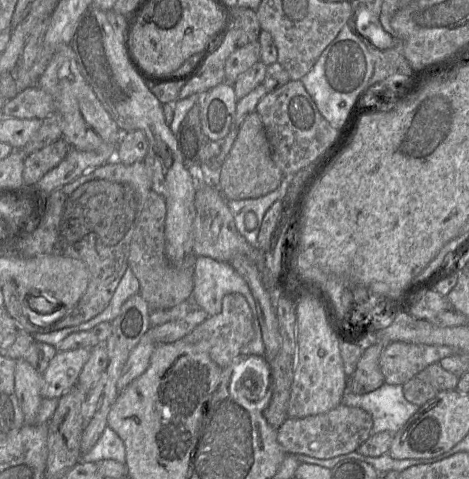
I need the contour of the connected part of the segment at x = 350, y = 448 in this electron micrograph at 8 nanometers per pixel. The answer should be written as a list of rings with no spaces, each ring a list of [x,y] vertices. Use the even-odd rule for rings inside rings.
[[[340,404],[322,414],[304,418],[287,417],[277,428],[277,441],[287,453],[330,459],[356,451],[370,437],[372,427],[372,416],[368,412]]]

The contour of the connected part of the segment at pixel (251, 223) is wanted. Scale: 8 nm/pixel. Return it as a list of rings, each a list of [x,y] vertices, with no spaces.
[[[283,175],[280,186],[264,196],[228,201],[238,231],[253,247],[257,246],[257,237],[265,213],[276,200],[283,200],[285,194],[286,179]]]

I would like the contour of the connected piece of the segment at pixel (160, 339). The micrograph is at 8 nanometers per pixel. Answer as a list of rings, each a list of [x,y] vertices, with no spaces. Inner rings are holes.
[[[203,309],[190,312],[184,318],[151,327],[146,335],[155,344],[172,343],[189,334],[209,315]]]

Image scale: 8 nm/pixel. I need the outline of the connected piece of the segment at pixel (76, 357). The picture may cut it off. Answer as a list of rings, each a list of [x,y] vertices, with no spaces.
[[[87,348],[57,351],[43,373],[43,386],[40,390],[42,399],[59,399],[75,387],[90,354],[91,349]]]

